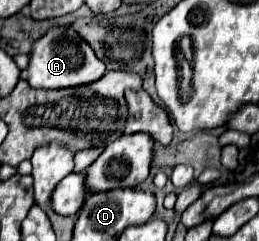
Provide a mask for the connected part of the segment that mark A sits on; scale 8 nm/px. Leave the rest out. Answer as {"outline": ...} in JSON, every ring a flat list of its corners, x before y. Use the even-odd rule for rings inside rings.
{"outline":[[52,28,48,30,48,34,34,42,28,66,28,84,33,88,46,90,74,88,100,80,104,72,106,72,104,62,96,58,92,48,84,40,80,40,72,28],[58,30,62,30,62,34,58,34]]}

